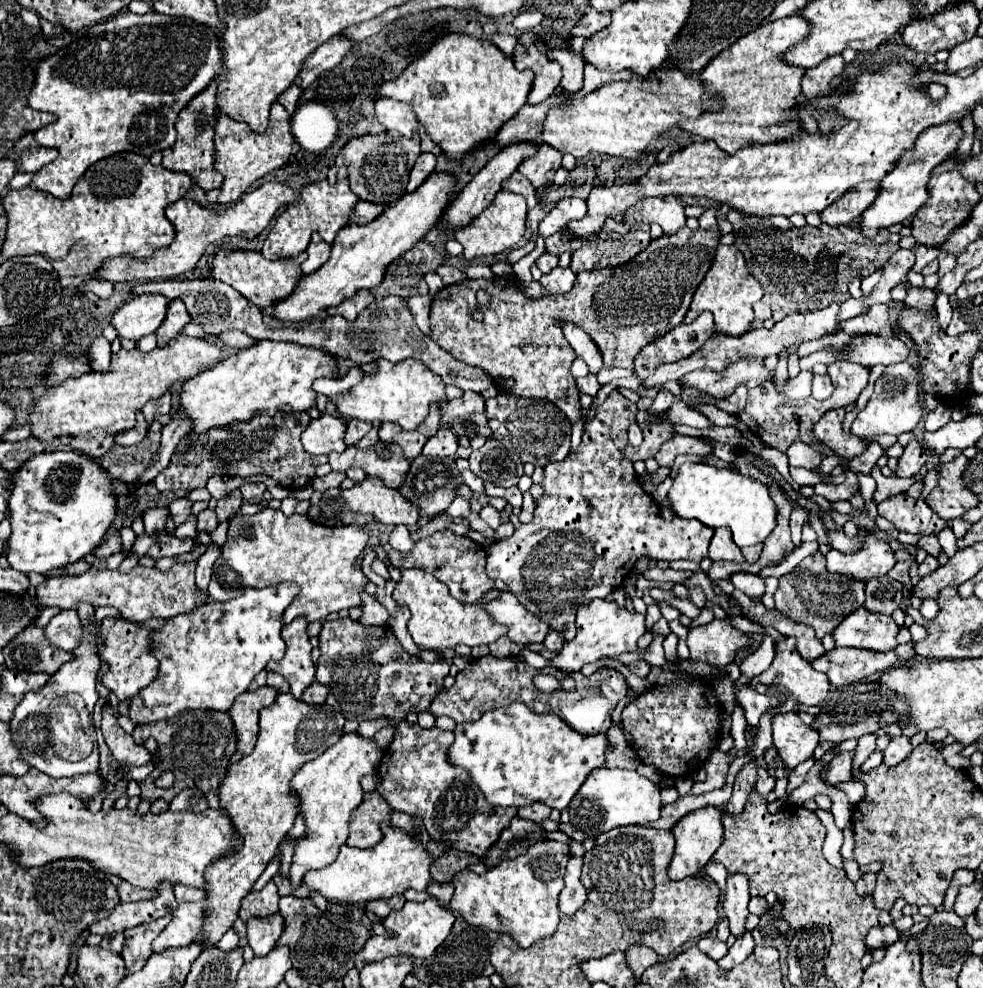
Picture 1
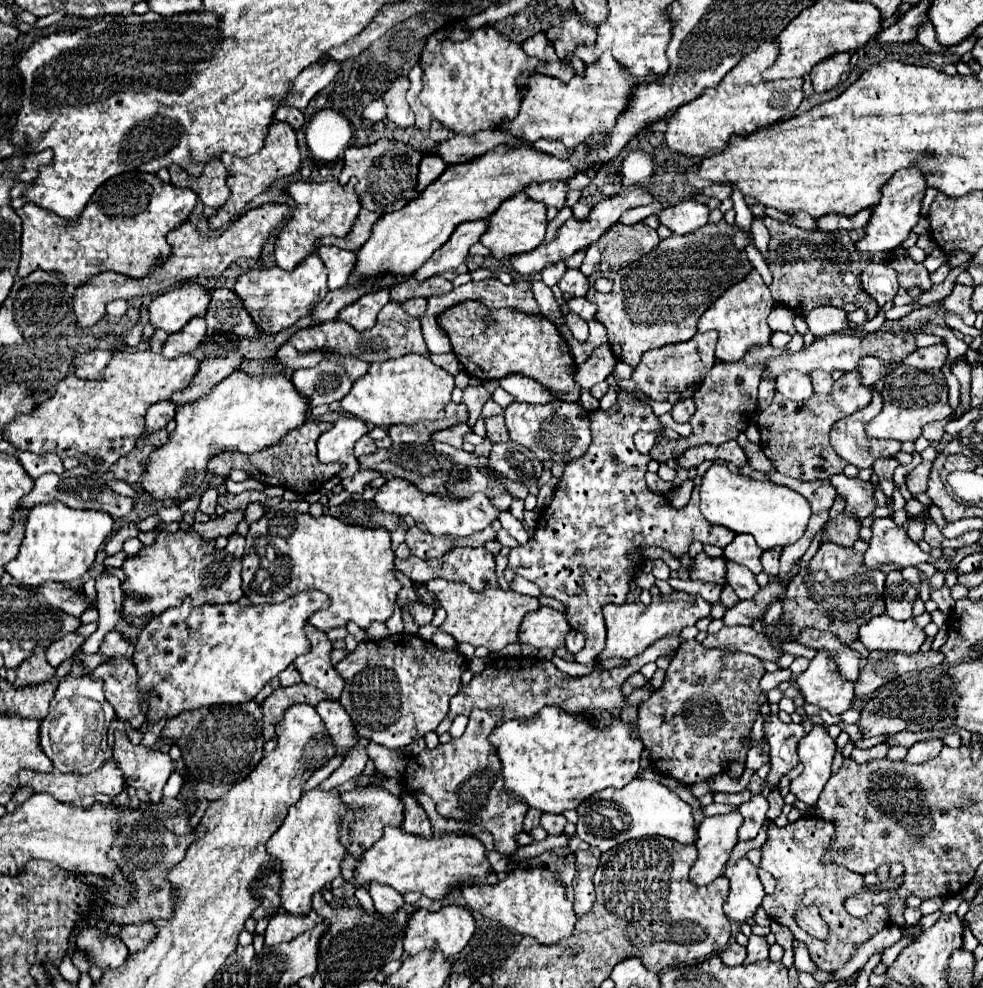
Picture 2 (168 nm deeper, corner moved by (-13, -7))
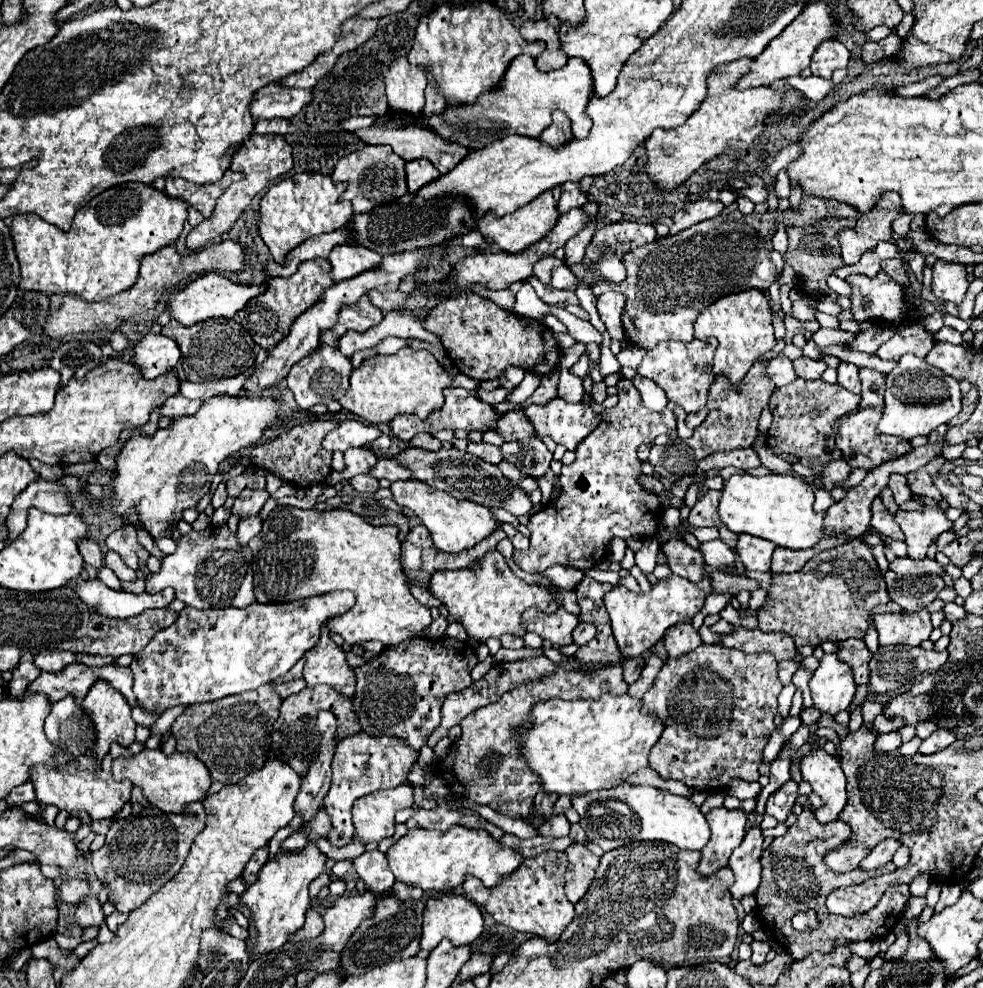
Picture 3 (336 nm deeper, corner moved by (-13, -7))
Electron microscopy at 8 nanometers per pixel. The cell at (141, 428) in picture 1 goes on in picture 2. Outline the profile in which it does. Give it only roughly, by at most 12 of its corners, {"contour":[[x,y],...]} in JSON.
{"contour":[[171,400],[153,404],[145,416],[145,432],[165,428],[175,416]]}

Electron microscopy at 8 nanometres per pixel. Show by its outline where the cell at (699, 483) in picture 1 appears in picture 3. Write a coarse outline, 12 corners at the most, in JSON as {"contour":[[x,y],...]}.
{"contour":[[733,474],[719,518],[783,548],[819,542],[815,494],[795,476]]}

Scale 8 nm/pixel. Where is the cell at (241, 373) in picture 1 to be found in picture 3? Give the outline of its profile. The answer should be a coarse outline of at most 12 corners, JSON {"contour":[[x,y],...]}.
{"contour":[[213,396],[117,456],[113,508],[153,538],[281,400]]}

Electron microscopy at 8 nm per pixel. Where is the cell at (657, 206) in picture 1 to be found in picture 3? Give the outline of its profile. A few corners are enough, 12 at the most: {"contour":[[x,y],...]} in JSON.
{"contour":[[697,200],[673,214],[671,234],[717,216],[725,206]]}

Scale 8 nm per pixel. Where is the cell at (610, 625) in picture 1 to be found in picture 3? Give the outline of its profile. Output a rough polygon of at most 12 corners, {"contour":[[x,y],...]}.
{"contour":[[673,574],[649,594],[603,596],[621,656],[637,658],[669,626],[703,610],[709,576]]}

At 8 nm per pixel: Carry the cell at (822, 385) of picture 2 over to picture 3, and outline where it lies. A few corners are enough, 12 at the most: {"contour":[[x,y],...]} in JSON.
{"contour":[[809,358],[793,360],[797,376],[805,380],[819,380],[825,362]]}

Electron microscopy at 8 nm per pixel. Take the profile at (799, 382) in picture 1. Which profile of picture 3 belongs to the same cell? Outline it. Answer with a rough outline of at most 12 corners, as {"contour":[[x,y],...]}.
{"contour":[[785,356],[769,360],[769,378],[777,388],[797,380]]}

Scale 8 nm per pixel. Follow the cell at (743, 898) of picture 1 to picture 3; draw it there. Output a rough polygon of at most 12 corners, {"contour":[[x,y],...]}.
{"contour":[[759,826],[733,850],[729,868],[733,900],[753,896],[761,880]]}

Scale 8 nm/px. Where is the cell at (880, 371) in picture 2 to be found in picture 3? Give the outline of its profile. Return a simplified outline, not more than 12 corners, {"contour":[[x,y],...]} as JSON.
{"contour":[[841,362],[839,384],[849,392],[861,392],[859,368]]}

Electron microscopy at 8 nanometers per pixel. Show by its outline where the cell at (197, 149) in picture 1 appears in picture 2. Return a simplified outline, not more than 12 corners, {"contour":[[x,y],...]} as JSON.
{"contour":[[221,160],[199,178],[171,166],[171,184],[193,190],[205,206],[219,208],[231,192]]}

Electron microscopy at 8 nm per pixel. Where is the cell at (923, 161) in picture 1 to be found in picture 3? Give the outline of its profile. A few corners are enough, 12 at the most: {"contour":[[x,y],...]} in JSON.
{"contour":[[883,192],[877,204],[839,234],[845,264],[881,240],[893,240],[903,216],[901,196]]}

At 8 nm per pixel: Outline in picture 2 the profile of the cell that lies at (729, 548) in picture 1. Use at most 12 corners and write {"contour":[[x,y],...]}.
{"contour":[[737,534],[723,552],[729,560],[763,572],[757,542]]}

